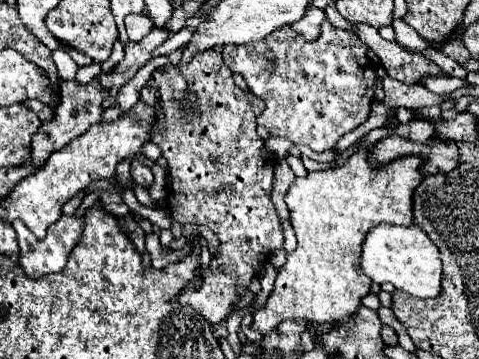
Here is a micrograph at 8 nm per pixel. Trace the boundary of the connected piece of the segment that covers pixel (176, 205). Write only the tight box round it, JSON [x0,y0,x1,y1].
[140,49,284,327]

